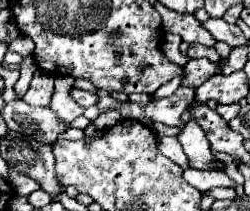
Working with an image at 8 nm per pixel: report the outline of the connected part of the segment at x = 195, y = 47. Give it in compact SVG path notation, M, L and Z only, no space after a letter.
M190 44L188 56L190 58L208 58L212 62L220 60L220 56L218 56L218 52L214 48L206 48L206 46L200 46L200 44Z

